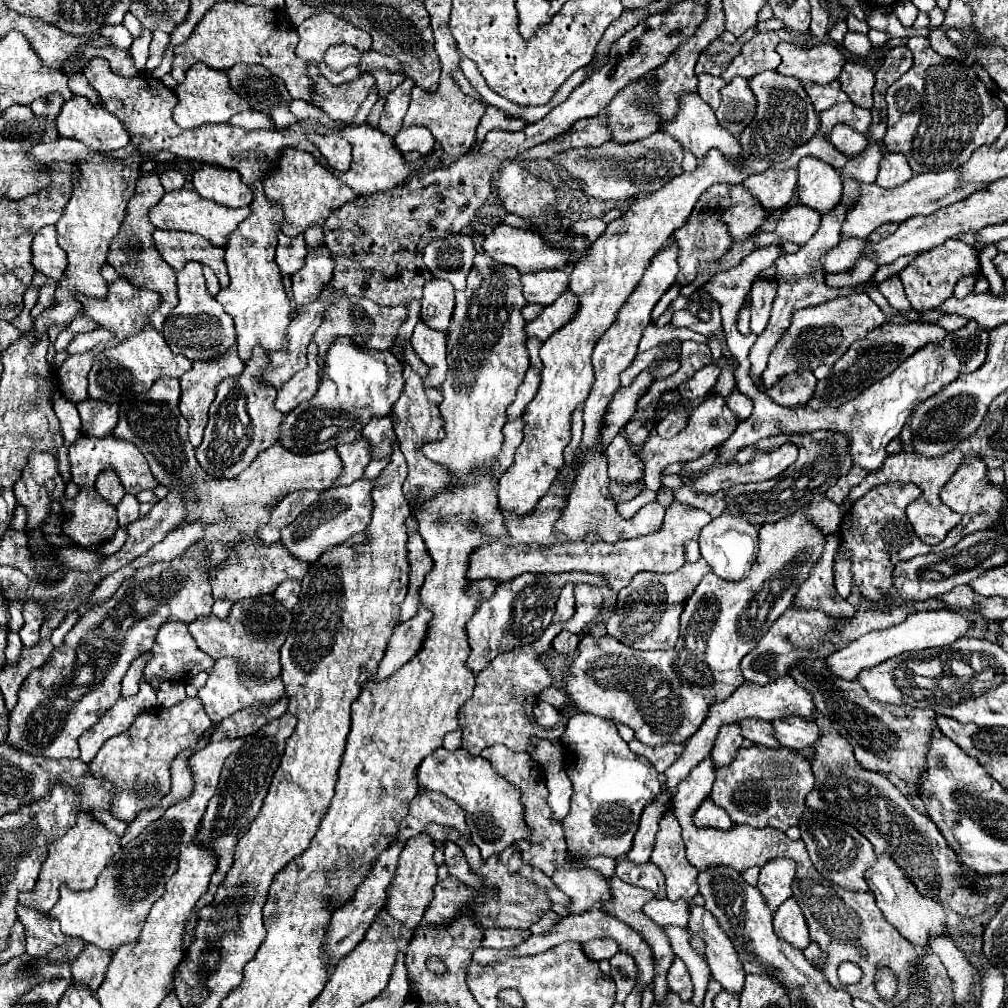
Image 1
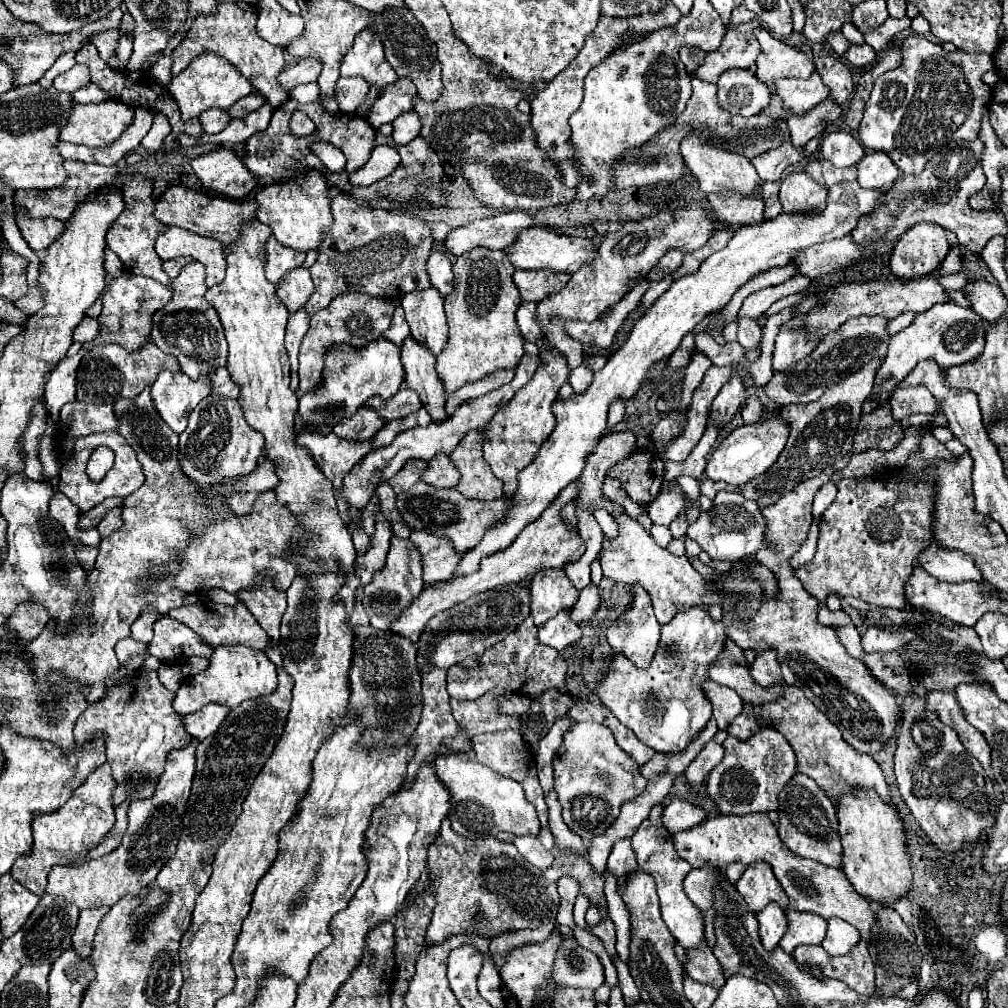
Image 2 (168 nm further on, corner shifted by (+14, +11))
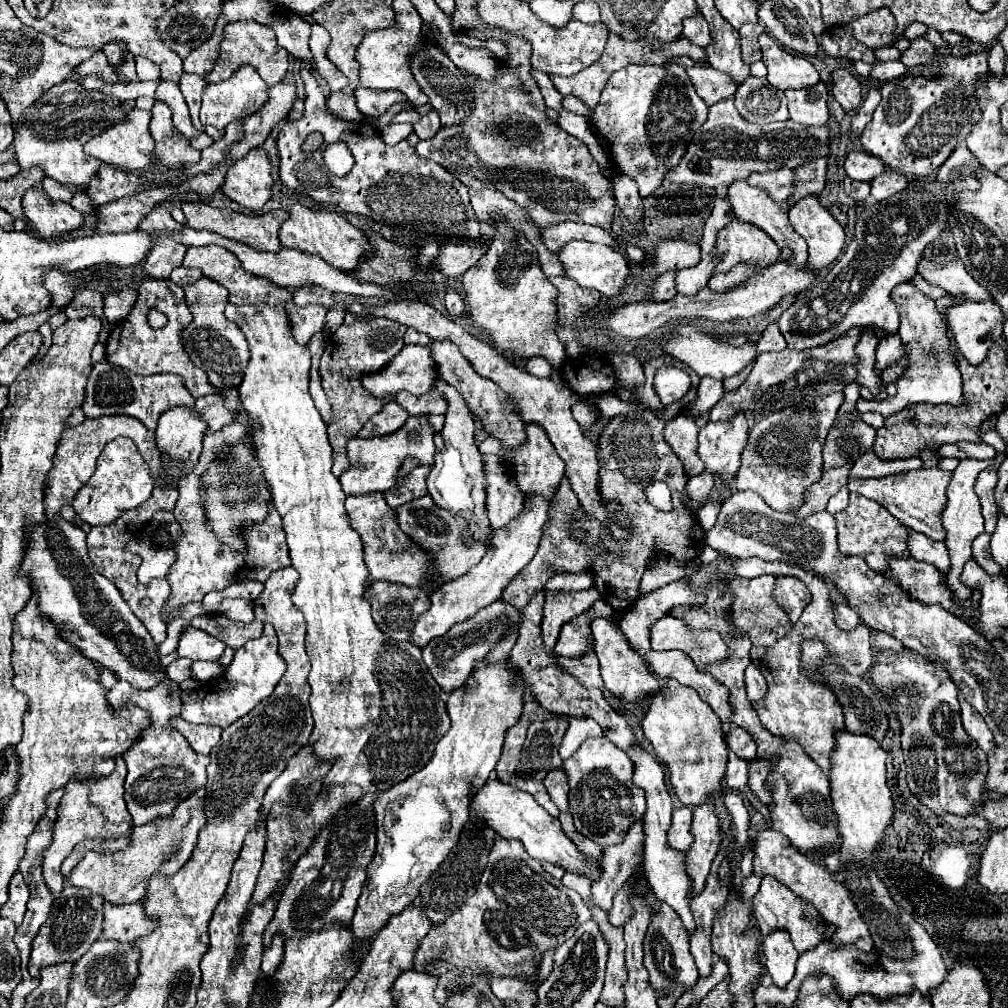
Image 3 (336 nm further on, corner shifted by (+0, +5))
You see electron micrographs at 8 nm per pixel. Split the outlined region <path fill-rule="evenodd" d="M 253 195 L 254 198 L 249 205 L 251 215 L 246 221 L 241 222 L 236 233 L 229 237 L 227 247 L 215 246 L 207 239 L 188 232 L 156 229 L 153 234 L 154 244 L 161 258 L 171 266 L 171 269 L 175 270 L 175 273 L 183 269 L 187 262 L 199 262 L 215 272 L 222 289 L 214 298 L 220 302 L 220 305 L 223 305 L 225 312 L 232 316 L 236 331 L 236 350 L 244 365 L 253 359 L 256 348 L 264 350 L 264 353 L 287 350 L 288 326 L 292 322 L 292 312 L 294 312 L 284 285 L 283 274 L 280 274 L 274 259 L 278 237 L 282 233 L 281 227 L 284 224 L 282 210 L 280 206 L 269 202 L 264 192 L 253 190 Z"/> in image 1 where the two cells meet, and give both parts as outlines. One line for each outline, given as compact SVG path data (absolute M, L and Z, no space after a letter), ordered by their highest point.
M253 190L253 195L254 198L249 205L250 217L239 224L236 233L229 237L227 247L224 247L224 261L230 279L229 286L220 289L214 297L220 305L223 305L225 312L232 316L236 331L236 350L244 365L253 359L256 348L264 350L264 353L287 350L288 326L292 322L292 312L294 312L284 285L283 274L280 274L274 259L278 237L282 233L281 227L284 224L282 210L280 206L269 202L264 192Z
M156 229L153 239L161 258L175 273L183 269L187 262L199 262L215 272L222 289L229 286L224 247L215 246L197 234L175 230Z

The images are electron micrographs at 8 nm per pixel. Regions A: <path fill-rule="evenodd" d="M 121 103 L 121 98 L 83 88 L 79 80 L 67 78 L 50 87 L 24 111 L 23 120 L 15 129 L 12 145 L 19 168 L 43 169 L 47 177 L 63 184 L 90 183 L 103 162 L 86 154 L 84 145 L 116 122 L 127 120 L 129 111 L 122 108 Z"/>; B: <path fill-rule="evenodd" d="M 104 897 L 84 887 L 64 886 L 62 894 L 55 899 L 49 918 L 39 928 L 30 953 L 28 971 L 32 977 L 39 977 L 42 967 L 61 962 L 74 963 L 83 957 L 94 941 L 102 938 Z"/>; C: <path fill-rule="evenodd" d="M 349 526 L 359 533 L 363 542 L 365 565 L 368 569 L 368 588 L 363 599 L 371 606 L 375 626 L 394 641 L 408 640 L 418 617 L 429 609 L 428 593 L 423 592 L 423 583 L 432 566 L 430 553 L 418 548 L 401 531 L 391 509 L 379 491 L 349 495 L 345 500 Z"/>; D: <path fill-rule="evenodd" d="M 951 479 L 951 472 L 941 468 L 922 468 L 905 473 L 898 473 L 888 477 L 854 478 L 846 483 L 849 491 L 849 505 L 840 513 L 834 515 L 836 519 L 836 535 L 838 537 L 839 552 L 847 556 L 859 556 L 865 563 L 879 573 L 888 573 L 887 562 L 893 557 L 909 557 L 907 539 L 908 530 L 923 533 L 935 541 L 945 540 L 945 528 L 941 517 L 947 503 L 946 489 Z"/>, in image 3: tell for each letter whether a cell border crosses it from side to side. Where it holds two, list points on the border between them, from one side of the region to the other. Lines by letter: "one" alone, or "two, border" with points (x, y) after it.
A: one
B: one
C: two, border (368, 586), (376, 580), (381, 580), (421, 587)
D: two, border (851, 492), (857, 492), (878, 502), (909, 528)

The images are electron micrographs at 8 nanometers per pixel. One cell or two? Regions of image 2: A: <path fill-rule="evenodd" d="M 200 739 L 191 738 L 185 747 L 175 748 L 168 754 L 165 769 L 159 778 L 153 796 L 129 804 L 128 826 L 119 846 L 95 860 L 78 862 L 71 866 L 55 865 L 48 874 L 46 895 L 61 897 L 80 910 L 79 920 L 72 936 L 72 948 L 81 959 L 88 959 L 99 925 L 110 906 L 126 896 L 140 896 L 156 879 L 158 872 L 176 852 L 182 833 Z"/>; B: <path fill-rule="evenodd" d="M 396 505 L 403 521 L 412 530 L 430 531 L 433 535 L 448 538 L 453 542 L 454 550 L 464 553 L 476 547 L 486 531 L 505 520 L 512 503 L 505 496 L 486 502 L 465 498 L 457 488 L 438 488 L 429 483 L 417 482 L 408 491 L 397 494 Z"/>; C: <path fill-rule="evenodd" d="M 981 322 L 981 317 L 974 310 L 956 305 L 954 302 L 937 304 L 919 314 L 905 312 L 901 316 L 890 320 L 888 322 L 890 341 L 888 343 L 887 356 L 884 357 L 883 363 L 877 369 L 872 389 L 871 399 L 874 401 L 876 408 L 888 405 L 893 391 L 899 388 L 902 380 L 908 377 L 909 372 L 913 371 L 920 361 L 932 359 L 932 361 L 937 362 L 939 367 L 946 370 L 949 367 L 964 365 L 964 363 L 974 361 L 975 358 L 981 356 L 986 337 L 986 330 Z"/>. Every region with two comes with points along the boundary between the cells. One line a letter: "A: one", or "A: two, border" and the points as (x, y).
A: two, border (109, 906), (103, 905), (80, 911)
B: one
C: two, border (916, 314), (914, 319), (905, 328), (890, 336)

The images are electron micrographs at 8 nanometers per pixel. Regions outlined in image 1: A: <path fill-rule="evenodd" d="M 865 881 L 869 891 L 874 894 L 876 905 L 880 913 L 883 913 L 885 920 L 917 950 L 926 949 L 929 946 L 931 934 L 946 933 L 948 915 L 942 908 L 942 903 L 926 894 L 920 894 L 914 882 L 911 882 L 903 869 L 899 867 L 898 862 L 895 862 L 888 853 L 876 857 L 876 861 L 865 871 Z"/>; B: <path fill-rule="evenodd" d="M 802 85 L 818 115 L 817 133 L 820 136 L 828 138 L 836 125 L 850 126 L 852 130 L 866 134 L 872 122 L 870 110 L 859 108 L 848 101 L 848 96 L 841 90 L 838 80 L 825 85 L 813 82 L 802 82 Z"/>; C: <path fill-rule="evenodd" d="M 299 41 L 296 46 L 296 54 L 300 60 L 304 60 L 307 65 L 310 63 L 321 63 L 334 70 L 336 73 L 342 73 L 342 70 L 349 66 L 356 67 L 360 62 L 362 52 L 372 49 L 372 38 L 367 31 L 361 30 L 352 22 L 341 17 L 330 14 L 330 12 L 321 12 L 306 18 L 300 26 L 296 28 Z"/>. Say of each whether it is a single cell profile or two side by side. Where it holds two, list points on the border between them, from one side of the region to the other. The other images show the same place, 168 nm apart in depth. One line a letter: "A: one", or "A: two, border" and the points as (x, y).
A: one
B: two, border (847, 101), (839, 102), (817, 114)
C: two, border (361, 53), (351, 44), (333, 44), (323, 54), (323, 59)

